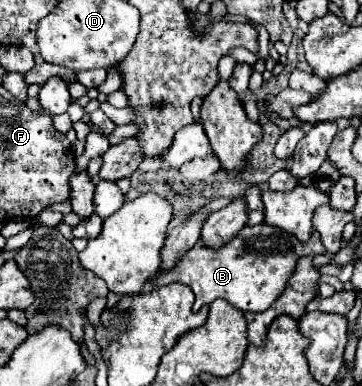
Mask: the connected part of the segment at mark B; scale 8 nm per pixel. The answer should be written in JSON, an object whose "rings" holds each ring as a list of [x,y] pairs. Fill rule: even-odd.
{"rings":[[[259,223],[255,227],[245,225],[237,233],[237,237],[233,237],[221,249],[209,249],[197,243],[171,271],[157,273],[153,277],[153,283],[157,287],[175,281],[189,285],[195,293],[193,309],[201,309],[215,299],[225,299],[241,311],[265,311],[285,289],[285,283],[295,269],[295,261],[305,255],[321,253],[325,253],[325,247],[317,231],[311,233],[307,243],[301,243],[297,237],[265,223]]]}

